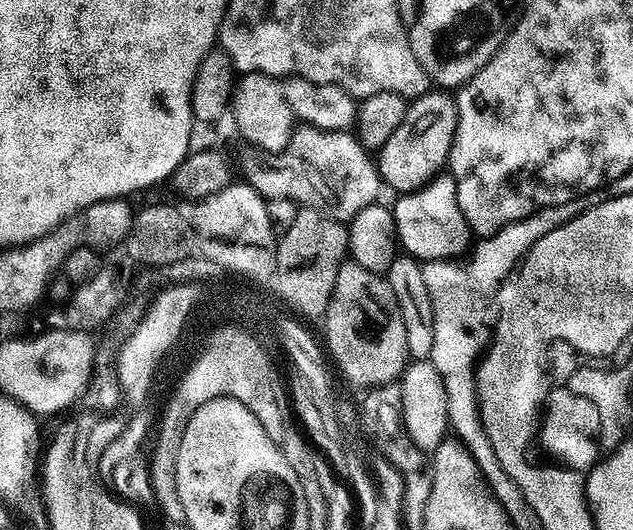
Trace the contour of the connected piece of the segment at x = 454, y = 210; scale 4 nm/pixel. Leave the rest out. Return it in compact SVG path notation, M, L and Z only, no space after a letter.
M439 174L415 192L399 195L392 205L392 211L399 245L407 253L416 254L419 261L461 257L471 243L472 233L456 202L456 182L449 174Z

